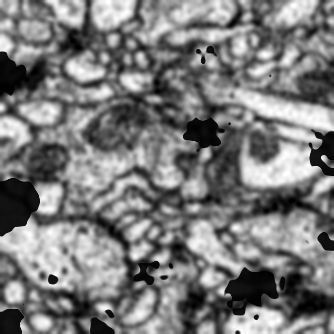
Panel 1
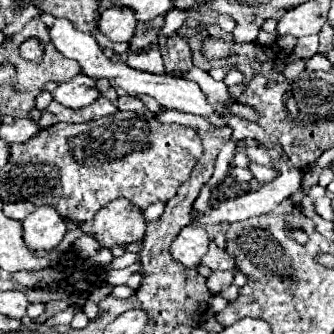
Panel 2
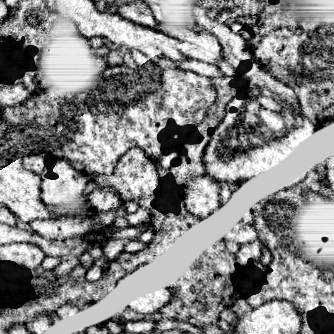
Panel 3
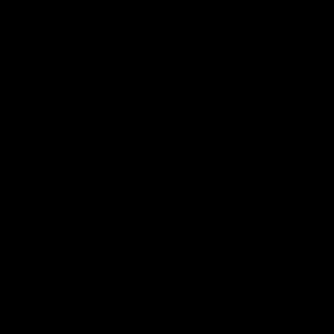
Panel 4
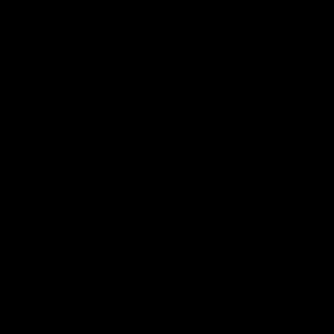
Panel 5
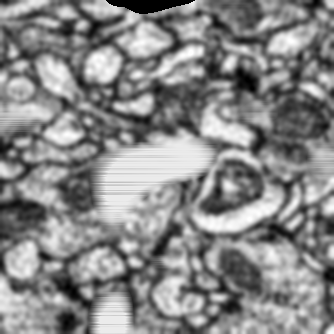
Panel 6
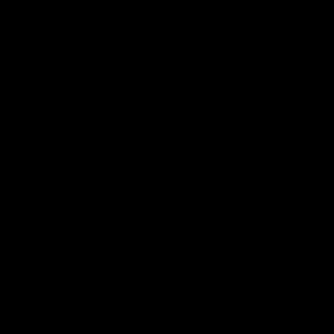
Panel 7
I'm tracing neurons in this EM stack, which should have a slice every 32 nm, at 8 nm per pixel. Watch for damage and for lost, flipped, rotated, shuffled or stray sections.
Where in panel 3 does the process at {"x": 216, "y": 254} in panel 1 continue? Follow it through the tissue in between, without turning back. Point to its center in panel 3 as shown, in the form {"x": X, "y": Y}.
{"x": 202, "y": 199}

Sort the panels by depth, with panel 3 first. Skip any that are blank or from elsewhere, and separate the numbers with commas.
3, 2, 6, 1

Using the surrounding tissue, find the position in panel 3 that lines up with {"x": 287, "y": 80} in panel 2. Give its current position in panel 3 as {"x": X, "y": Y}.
{"x": 306, "y": 33}

